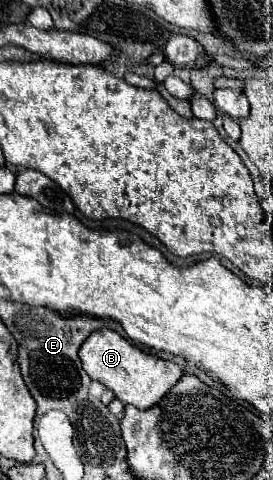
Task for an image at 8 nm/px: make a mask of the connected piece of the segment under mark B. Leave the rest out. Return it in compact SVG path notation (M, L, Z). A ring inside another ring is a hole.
M109 328L91 332L89 338L83 342L83 346L79 348L79 358L83 362L83 370L89 374L91 380L105 384L109 390L113 390L115 398L139 410L155 406L183 376L181 366L177 366L175 362L143 352L141 348L133 346L129 340L125 340L123 336L119 336Z

